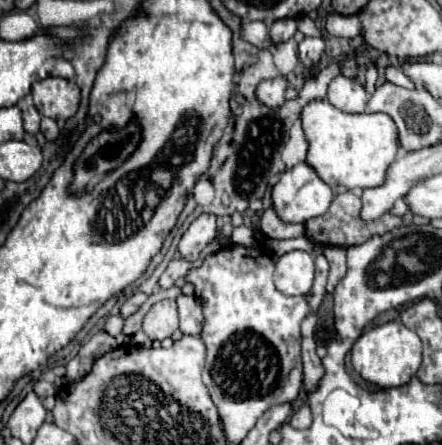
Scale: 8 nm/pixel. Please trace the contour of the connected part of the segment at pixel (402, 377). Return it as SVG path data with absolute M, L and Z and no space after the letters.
M396 319L365 331L355 341L351 349L351 365L369 383L375 383L379 387L401 387L407 385L417 373L421 365L421 351L423 347L419 335Z

